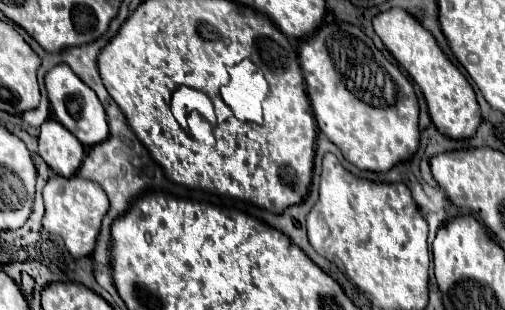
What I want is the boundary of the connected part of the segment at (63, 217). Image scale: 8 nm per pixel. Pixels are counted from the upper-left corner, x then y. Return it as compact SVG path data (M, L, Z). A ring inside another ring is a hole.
M54 176L44 186L44 206L46 206L46 214L42 218L44 228L50 234L60 236L64 240L68 252L74 258L90 256L94 252L94 246L96 246L102 218L110 208L108 196L102 190L102 186L94 184L92 180L80 178L80 176L70 176L70 178Z

